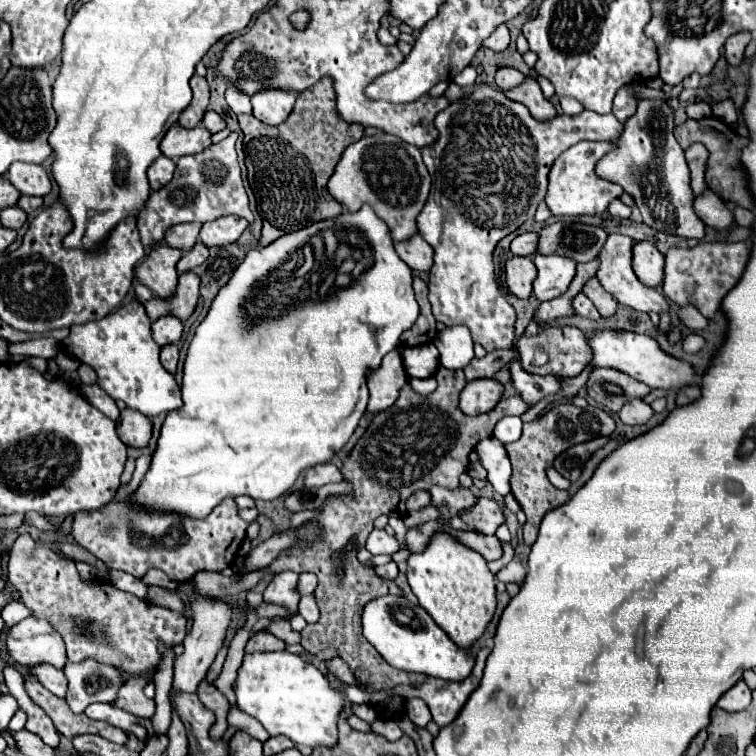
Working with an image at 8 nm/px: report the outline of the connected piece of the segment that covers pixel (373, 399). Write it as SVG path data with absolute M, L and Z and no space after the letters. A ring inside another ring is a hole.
M390 351L380 367L366 371L370 401L366 407L368 415L376 415L388 407L392 407L398 399L400 389L408 383L408 375L404 371L404 361L398 351Z

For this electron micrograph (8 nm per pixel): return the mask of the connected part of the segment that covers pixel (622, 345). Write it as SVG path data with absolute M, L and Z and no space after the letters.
M602 329L602 331L596 331L588 339L588 343L594 353L592 365L596 365L596 367L612 367L612 369L624 371L630 377L634 377L636 381L642 381L648 387L662 389L662 391L680 391L682 387L688 387L688 385L700 387L700 377L696 375L694 367L688 361L676 359L676 357L668 355L666 351L662 351L660 345L656 343L656 339L650 335L638 335L632 331L612 333L608 329Z

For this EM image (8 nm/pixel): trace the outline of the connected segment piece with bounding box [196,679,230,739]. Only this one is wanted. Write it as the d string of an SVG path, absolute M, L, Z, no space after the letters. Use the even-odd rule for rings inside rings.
M208 679L200 681L200 685L196 689L196 695L204 703L204 707L208 707L216 715L216 719L220 719L220 727L212 727L212 737L220 739L224 735L224 731L228 729L228 725L226 725L226 713L228 713L230 705L228 705L226 697L212 683L208 683Z

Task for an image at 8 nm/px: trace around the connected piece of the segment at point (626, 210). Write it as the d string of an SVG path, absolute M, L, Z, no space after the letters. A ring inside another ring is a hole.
M614 199L608 207L608 213L614 215L614 217L624 217L626 219L626 217L630 217L630 207L624 205L620 199Z

